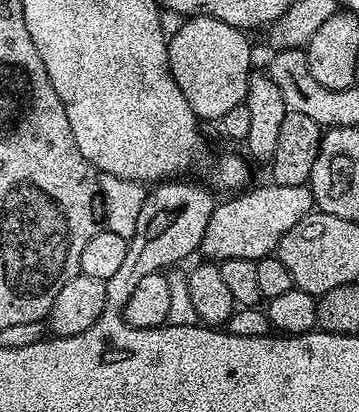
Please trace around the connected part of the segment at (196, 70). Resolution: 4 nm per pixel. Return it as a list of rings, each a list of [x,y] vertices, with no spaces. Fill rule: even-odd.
[[[190,16],[183,22],[168,38],[170,71],[192,112],[202,120],[217,120],[246,101],[252,73],[249,37],[232,24],[208,16]]]

